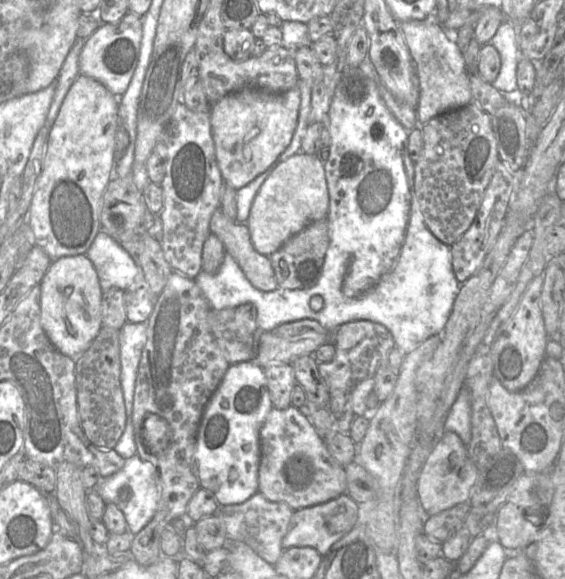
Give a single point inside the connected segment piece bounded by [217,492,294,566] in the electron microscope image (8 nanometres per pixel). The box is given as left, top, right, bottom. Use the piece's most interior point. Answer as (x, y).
(261, 524)

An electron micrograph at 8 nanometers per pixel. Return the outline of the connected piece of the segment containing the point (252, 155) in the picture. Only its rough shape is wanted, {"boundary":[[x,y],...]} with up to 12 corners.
{"boundary":[[246,87],[210,106],[238,190],[291,142],[300,89]]}

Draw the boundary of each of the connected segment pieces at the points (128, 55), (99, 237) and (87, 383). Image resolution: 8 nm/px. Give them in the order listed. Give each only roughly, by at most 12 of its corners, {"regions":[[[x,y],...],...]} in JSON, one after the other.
{"regions":[[[128,12],[84,40],[80,74],[119,99],[139,60],[142,17]],[[105,231],[85,255],[102,291],[126,290],[142,277],[127,251]],[[119,330],[75,359],[80,425],[100,449],[125,429]]]}

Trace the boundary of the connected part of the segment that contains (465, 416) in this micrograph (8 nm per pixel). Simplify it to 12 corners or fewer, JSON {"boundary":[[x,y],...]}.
{"boundary":[[464,386],[444,423],[467,446],[471,440],[471,395]]}

